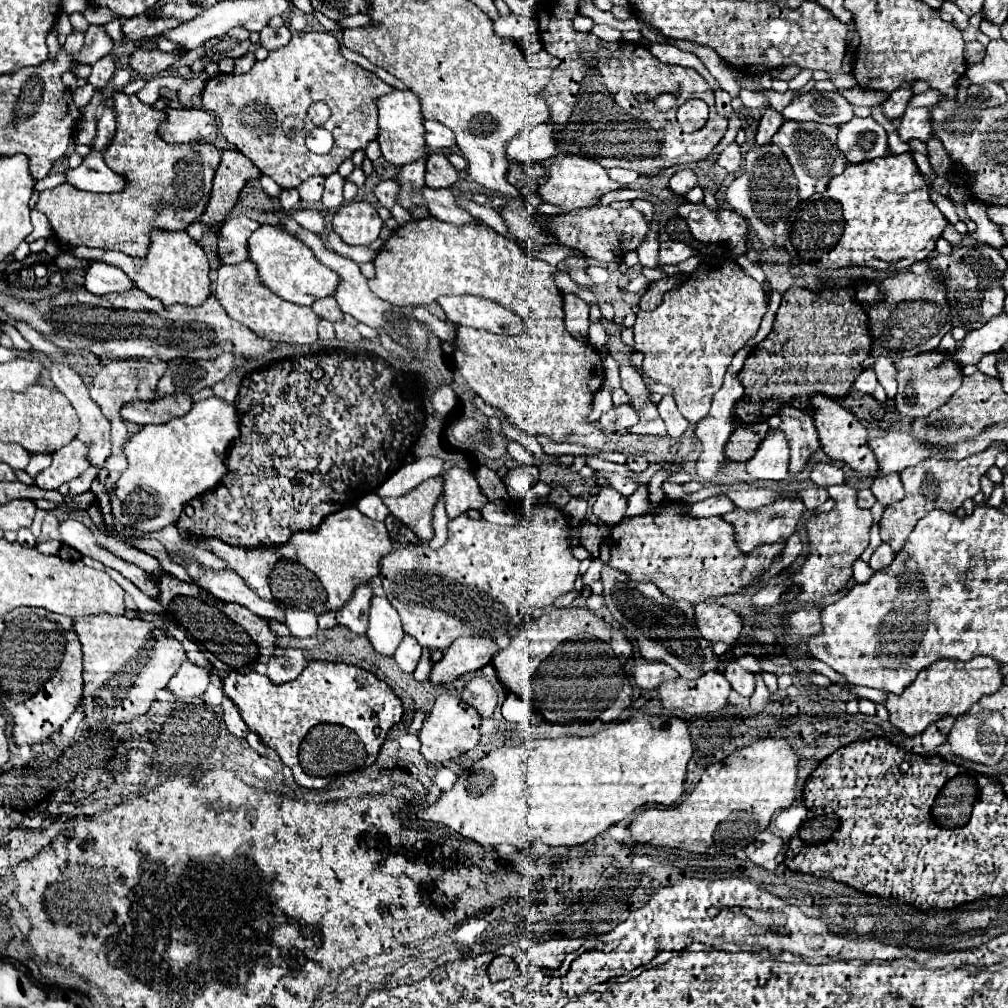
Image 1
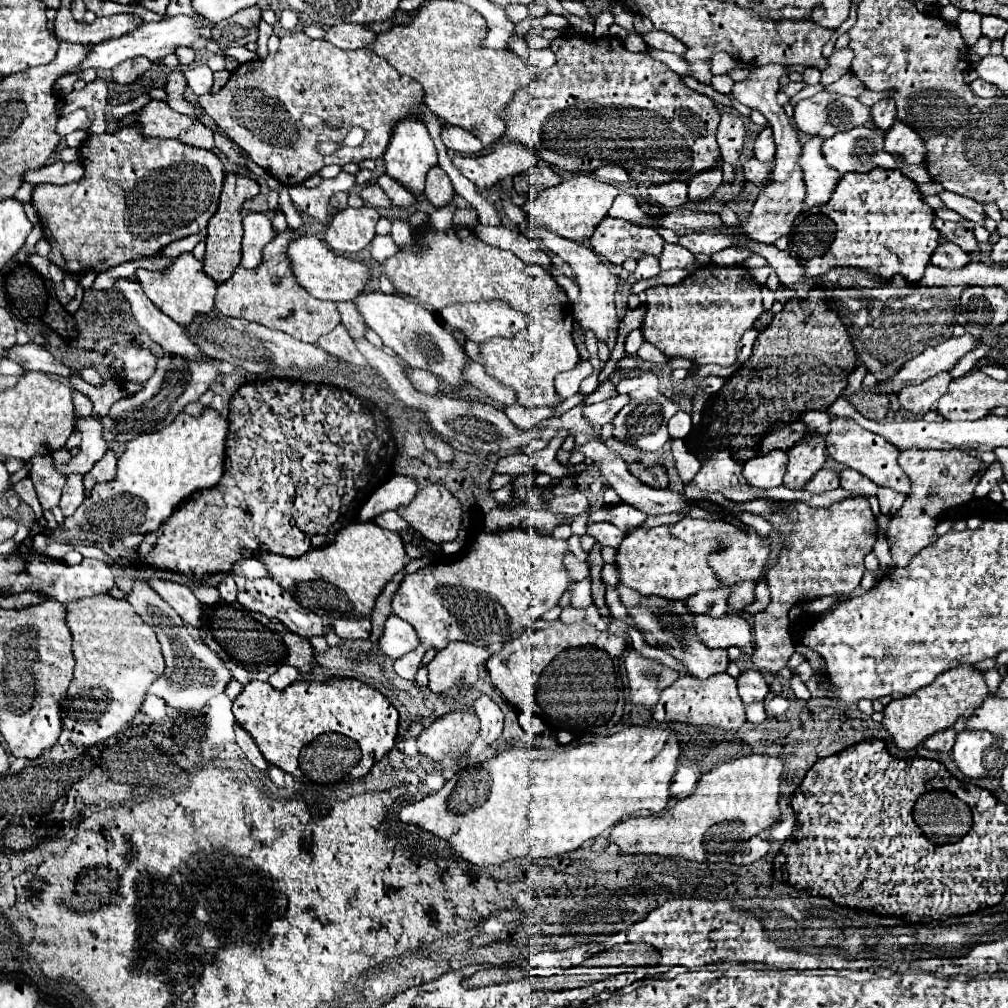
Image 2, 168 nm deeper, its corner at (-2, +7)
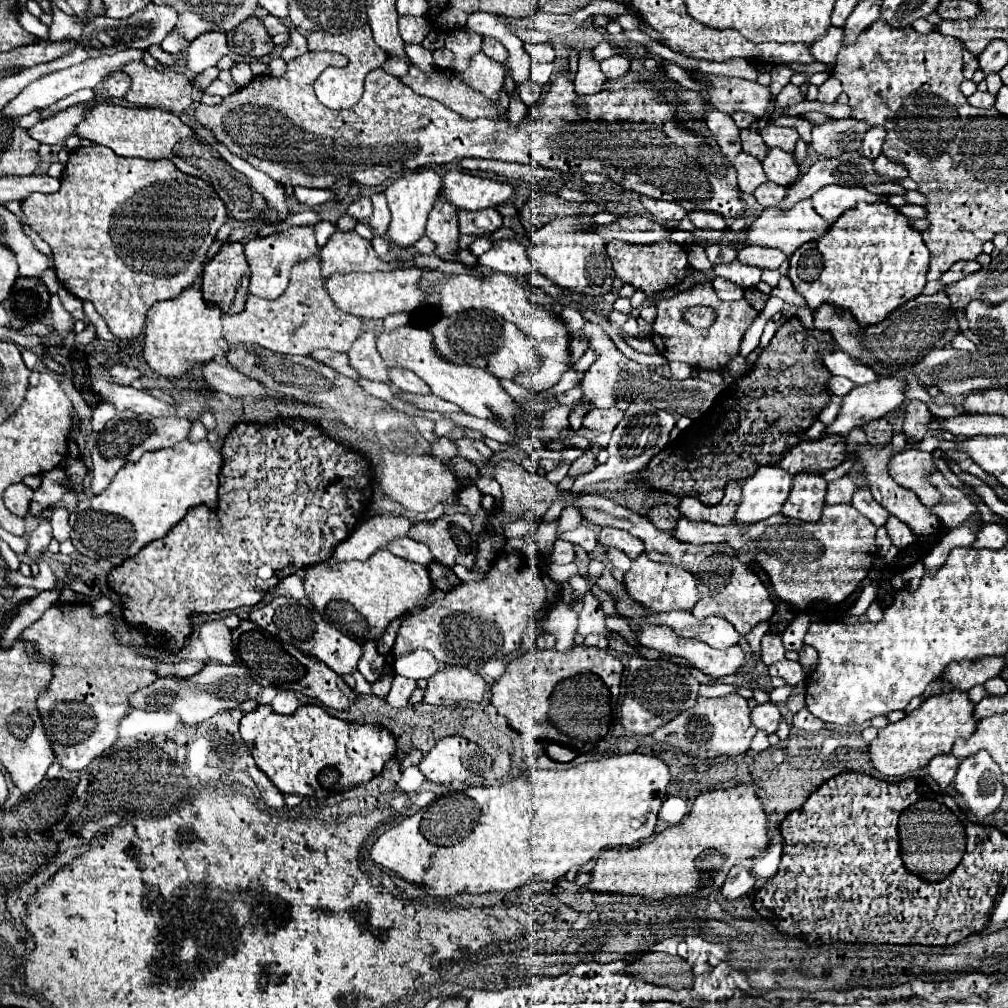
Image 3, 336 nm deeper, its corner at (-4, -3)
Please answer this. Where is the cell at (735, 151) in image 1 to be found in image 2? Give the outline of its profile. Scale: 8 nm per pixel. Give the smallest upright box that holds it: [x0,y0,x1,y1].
[743,157,773,185]

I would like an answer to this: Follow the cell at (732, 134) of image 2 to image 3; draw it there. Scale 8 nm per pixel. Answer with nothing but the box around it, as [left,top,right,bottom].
[733,153,767,193]

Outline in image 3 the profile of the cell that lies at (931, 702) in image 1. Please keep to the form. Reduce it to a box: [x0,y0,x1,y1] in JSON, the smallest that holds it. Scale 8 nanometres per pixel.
[869,691,977,775]

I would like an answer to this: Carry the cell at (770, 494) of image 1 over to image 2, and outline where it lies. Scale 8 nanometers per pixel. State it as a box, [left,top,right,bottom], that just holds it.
[803,469,839,493]

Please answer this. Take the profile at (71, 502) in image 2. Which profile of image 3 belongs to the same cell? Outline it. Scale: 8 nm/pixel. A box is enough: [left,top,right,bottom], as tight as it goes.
[49,509,71,543]

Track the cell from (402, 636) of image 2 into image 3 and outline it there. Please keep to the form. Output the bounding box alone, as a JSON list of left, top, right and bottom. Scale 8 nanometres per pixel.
[393,651,443,679]

